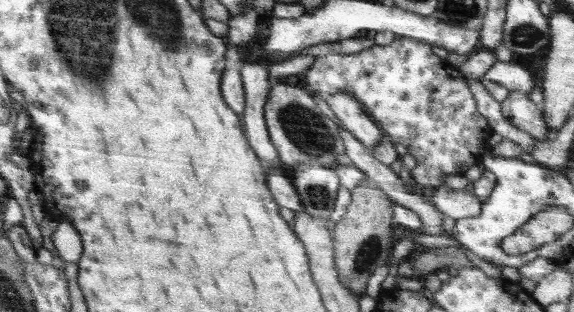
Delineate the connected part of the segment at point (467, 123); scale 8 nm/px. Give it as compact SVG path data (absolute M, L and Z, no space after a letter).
M397 36L390 44L376 45L369 50L352 54L316 57L316 60L306 73L306 84L314 92L346 92L354 96L370 118L379 126L381 131L394 143L399 142L406 147L407 153L416 159L416 167L412 170L412 180L422 186L433 186L435 189L444 185L442 176L462 174L483 161L487 152L479 152L480 146L487 148L487 141L493 128L486 126L489 121L481 115L477 108L477 100L473 90L469 88L468 78L454 67L432 54L430 44L424 41Z

